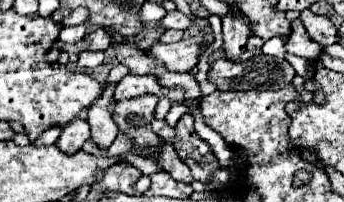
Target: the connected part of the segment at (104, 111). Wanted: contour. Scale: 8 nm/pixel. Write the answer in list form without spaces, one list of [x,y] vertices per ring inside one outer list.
[[[106,84],[102,96],[88,108],[88,124],[92,128],[92,140],[100,148],[108,148],[118,134],[118,126],[112,118],[114,112],[114,84]]]

